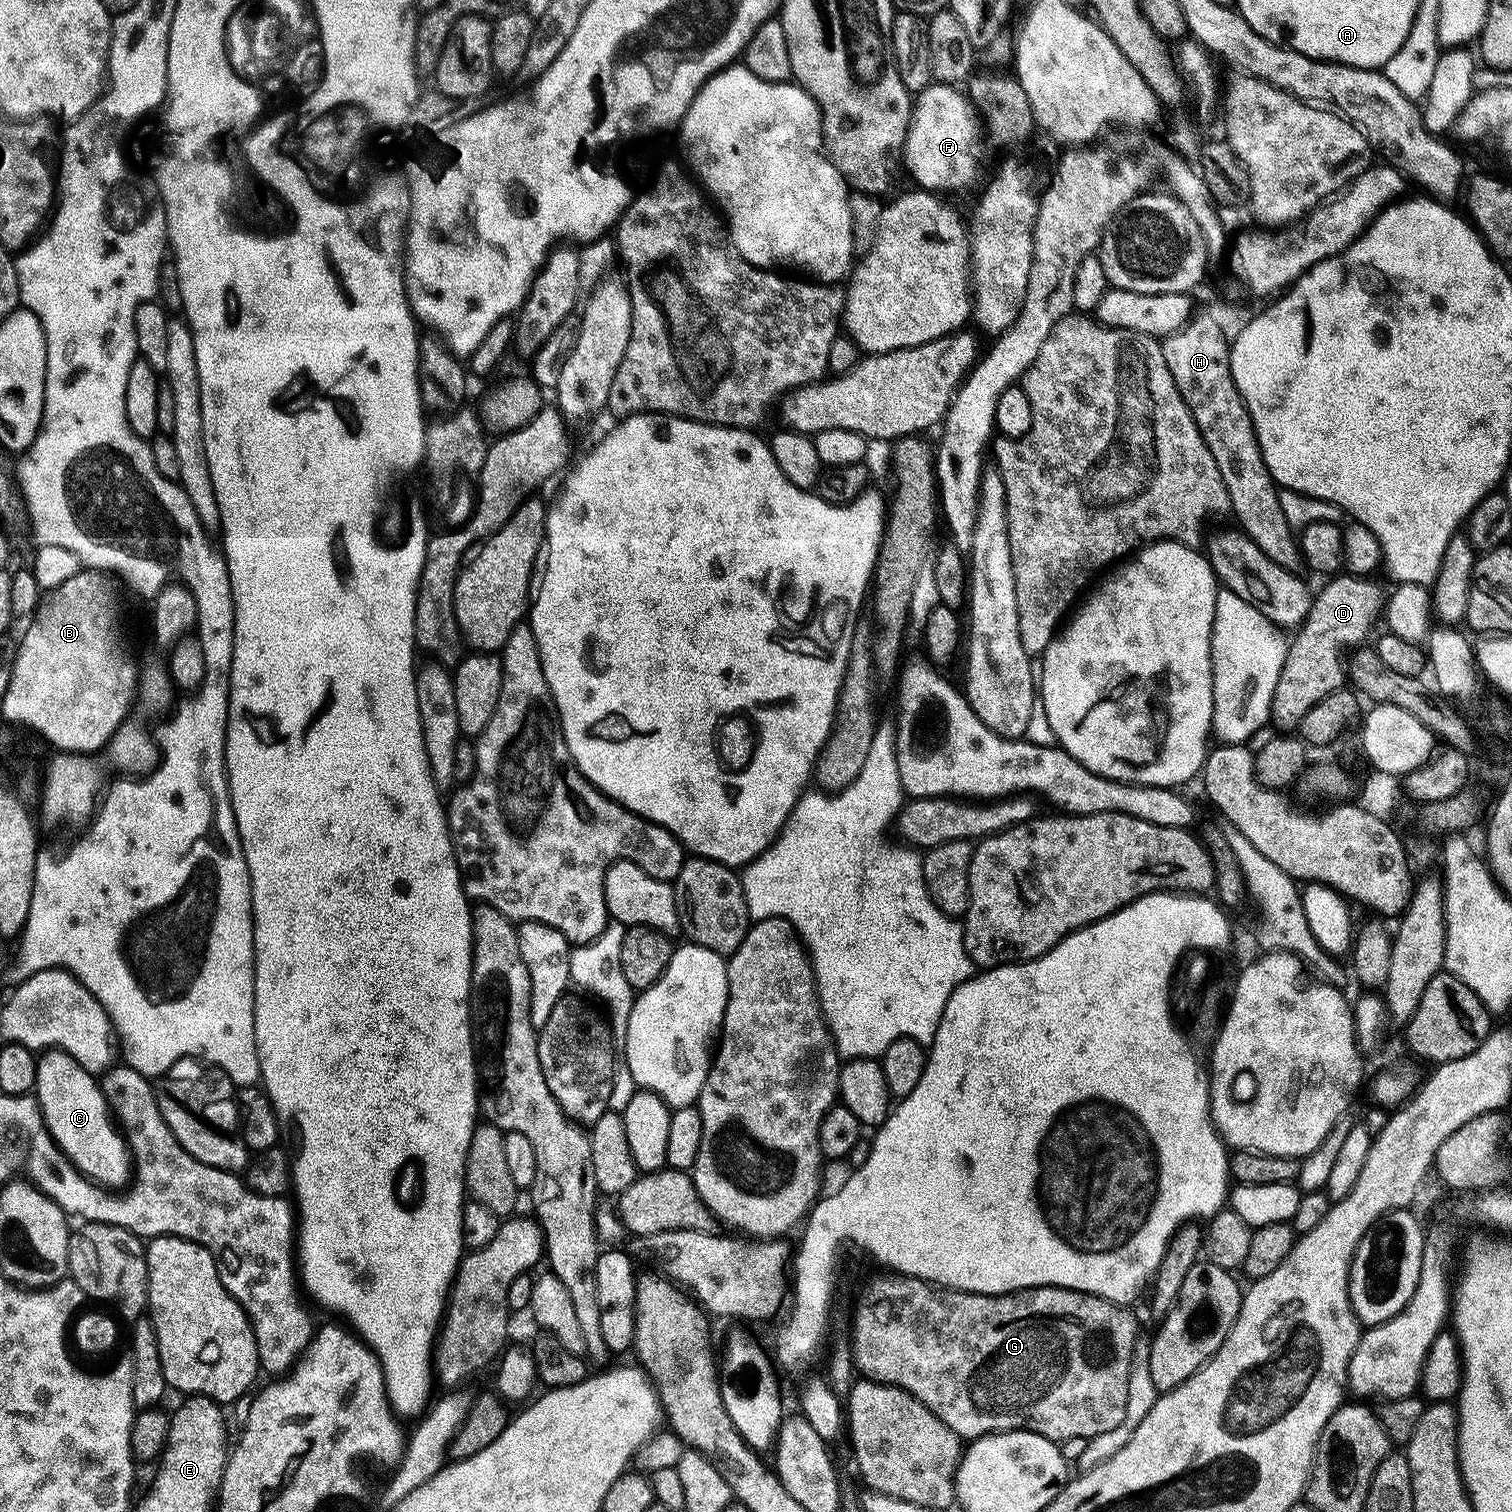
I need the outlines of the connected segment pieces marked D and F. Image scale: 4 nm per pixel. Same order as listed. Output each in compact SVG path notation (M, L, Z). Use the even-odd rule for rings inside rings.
M1340 574L1329 579L1321 592L1315 593L1308 621L1295 633L1296 641L1291 641L1284 669L1278 678L1278 690L1274 690L1272 720L1278 727L1299 729L1302 718L1306 718L1318 701L1345 687L1350 664L1346 656L1344 660L1344 651L1347 648L1356 650L1369 643L1368 635L1386 608L1386 592L1374 581Z
M933 83L917 93L913 101L912 122L909 124L904 156L910 162L910 168L917 184L923 191L934 194L944 192L962 192L970 189L978 178L980 164L980 138L984 136L984 126L979 113L970 98L953 85Z

